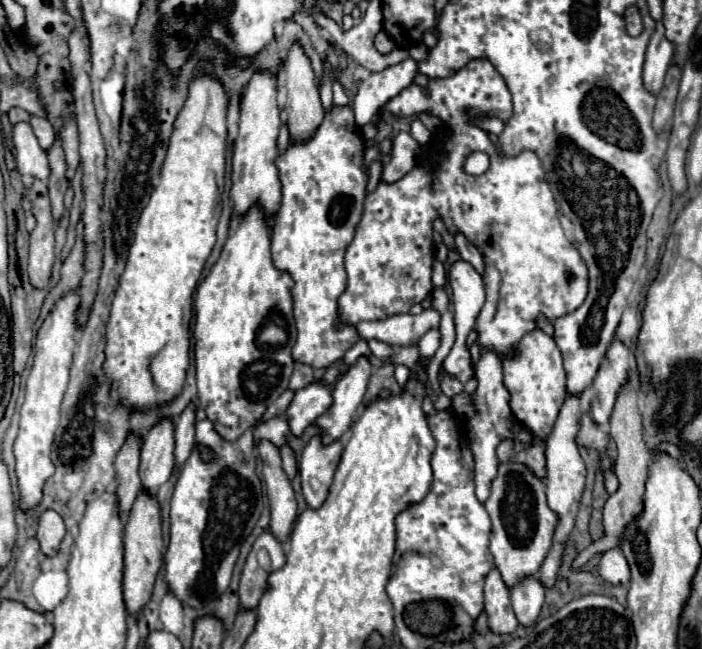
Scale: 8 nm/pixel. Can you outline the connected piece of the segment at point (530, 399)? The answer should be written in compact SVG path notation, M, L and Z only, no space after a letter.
M535 329L535 333L527 333L527 337L523 337L523 341L519 343L517 359L503 361L503 381L511 393L511 411L517 421L539 439L545 439L551 433L559 407L567 397L563 357L553 337L545 335L541 329Z

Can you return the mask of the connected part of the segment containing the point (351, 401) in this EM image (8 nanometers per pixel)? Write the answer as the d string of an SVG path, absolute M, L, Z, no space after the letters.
M361 355L351 367L347 367L333 387L333 403L331 407L317 417L317 427L323 433L323 443L331 443L339 439L345 431L349 431L351 423L357 417L357 409L363 403L363 395L367 391L367 383L371 377L373 365L369 357Z

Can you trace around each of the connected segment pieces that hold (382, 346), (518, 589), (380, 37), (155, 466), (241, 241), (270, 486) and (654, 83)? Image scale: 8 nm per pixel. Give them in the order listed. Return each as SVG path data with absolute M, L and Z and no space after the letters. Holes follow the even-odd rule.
M375 339L369 340L367 343L372 354L378 358L387 358L393 355L391 347L386 343Z
M523 577L511 589L511 603L521 625L533 625L545 601L545 587L537 577Z
M379 31L379 33L375 35L375 47L377 47L379 53L389 53L389 51L395 47L395 43L391 41L391 37L389 37L385 31Z
M161 417L145 437L141 447L141 487L157 495L159 487L169 479L175 465L175 423L171 417Z
M259 205L247 209L247 213L235 223L233 233L229 233L223 251L215 265L209 269L207 277L201 281L195 297L195 367L197 367L197 391L199 405L207 411L207 419L215 423L215 429L227 441L235 441L249 427L253 427L265 409L287 389L293 375L291 349L297 341L297 329L293 319L293 279L287 271L273 265L271 259L271 221ZM267 323L275 323L287 333L287 341L279 345L261 343L259 333Z
M261 439L257 443L257 451L259 451L259 457L263 459L263 477L267 483L269 505L271 505L269 529L281 543L285 543L297 517L293 487L287 473L283 471L279 447L267 439Z
M659 21L645 53L645 65L643 65L645 89L649 89L651 93L659 93L665 71L671 65L673 55L675 55L675 45L665 37L665 27Z

